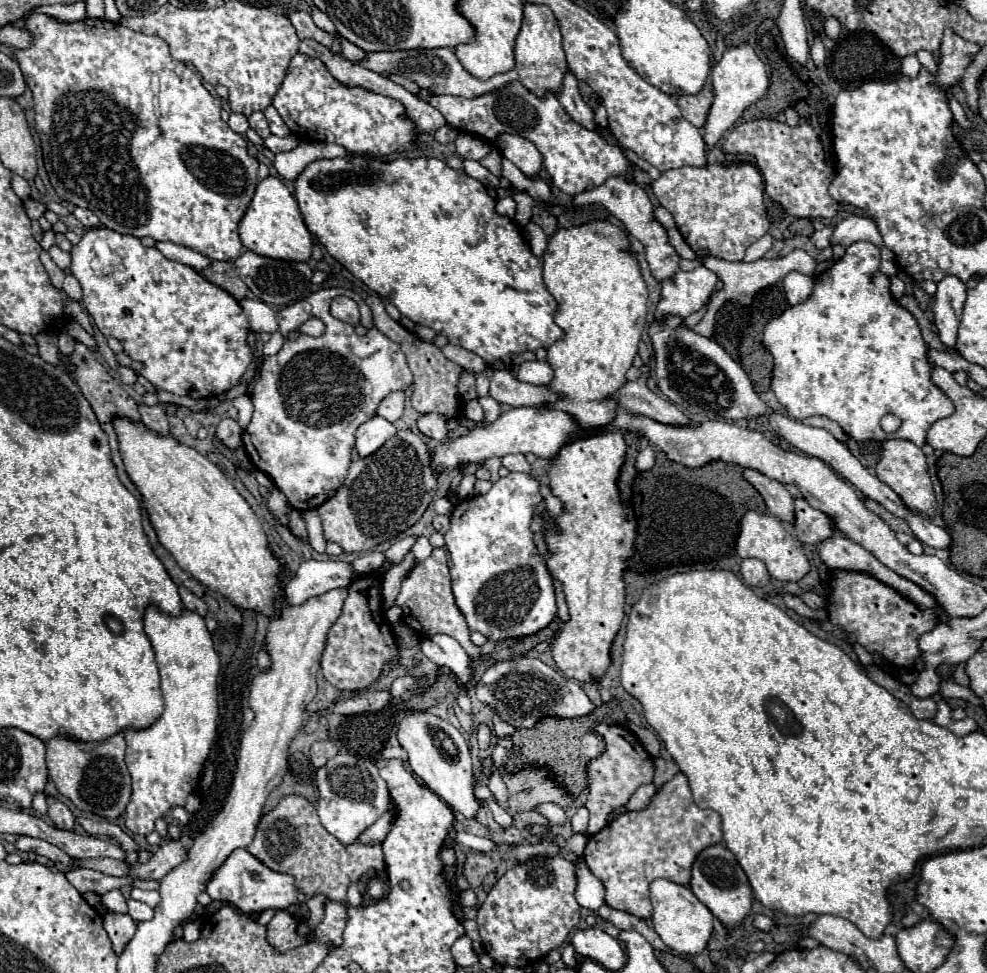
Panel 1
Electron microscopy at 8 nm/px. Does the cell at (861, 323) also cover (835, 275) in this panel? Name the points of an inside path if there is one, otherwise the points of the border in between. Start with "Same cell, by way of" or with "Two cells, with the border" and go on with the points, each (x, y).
Same cell, by way of (848, 312), (834, 292)

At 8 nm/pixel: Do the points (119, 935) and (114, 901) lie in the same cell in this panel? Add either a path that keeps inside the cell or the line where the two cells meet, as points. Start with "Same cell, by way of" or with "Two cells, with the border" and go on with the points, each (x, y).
Two cells, with the border (109, 911), (118, 914), (128, 913)

